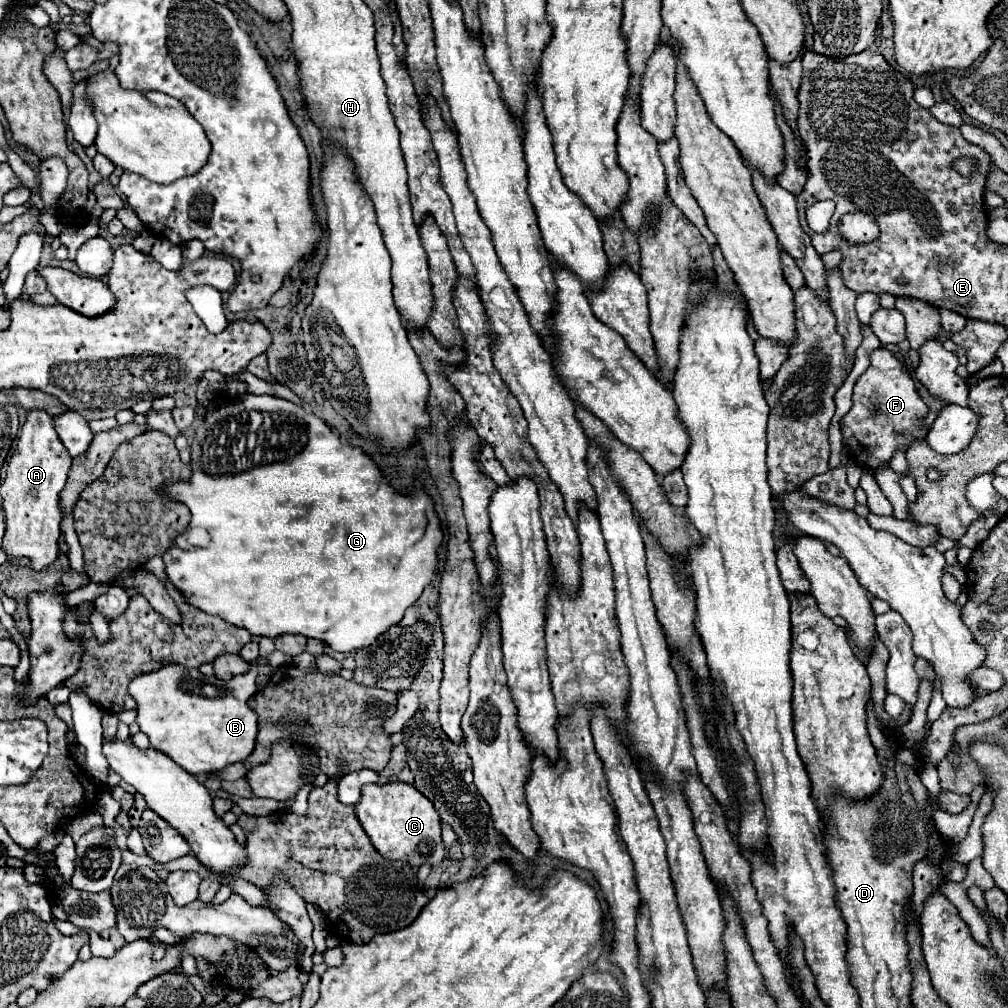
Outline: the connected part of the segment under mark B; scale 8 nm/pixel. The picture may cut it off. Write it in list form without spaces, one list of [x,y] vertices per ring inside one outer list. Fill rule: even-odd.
[[[167,664],[155,672],[147,672],[143,676],[137,676],[129,684],[129,694],[137,702],[137,722],[141,726],[141,732],[149,736],[149,742],[153,748],[167,752],[181,768],[185,768],[189,774],[213,774],[229,764],[243,762],[251,756],[255,750],[255,738],[257,738],[257,714],[247,706],[247,700],[251,694],[255,694],[255,678],[259,672],[251,668],[245,674],[239,674],[231,680],[219,680],[215,676],[207,678],[195,668],[183,668],[177,664]],[[213,688],[213,696],[205,696],[205,690]]]

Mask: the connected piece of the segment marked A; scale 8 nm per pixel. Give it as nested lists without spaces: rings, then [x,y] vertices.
[[[37,408],[29,410],[27,420],[21,426],[15,452],[9,458],[7,476],[5,476],[3,486],[1,486],[1,500],[3,500],[5,524],[7,524],[5,538],[3,538],[3,548],[7,550],[9,560],[17,558],[17,556],[27,556],[31,560],[31,568],[41,570],[57,558],[59,538],[61,538],[61,530],[59,530],[61,510],[57,506],[57,500],[59,500],[59,492],[65,488],[69,468],[71,468],[71,456],[69,456],[67,448],[63,446],[63,442],[59,440],[57,432],[55,432],[55,416],[47,414],[45,410],[37,410]]]

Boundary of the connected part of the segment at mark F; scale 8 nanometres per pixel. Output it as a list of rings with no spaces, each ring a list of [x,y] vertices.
[[[879,348],[871,354],[871,368],[857,380],[853,392],[853,406],[843,418],[843,444],[851,450],[855,460],[875,470],[877,466],[891,460],[895,450],[907,450],[911,440],[924,439],[925,430],[917,426],[917,418],[927,414],[927,406],[915,390],[915,382],[905,368],[891,352]]]

